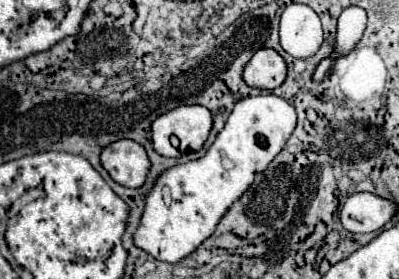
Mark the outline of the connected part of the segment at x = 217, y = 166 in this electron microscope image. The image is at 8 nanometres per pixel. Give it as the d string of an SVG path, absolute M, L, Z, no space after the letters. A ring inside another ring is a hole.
M257 95L257 97L247 97L247 99L239 101L235 105L233 113L229 115L223 131L217 135L215 143L207 149L205 157L201 157L197 161L189 161L185 165L175 165L157 179L153 191L145 197L147 205L145 205L145 211L141 217L141 225L135 233L135 245L141 247L151 257L155 257L157 261L165 261L165 263L179 263L181 259L191 255L205 239L209 239L213 235L221 217L249 189L249 185L255 179L255 171L263 171L275 159L275 155L283 149L283 145L287 143L287 139L291 137L291 133L295 129L295 123L297 123L295 109L281 97ZM165 187L169 187L169 191L171 191L169 201L165 201L165 197L163 197Z

